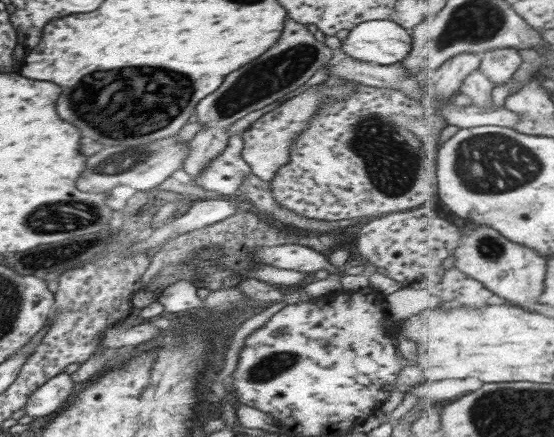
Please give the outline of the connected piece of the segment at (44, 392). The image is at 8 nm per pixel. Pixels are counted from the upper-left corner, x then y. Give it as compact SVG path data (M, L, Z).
M62 372L38 386L23 404L26 415L32 417L46 416L60 410L70 398L74 398L74 381L70 375Z

